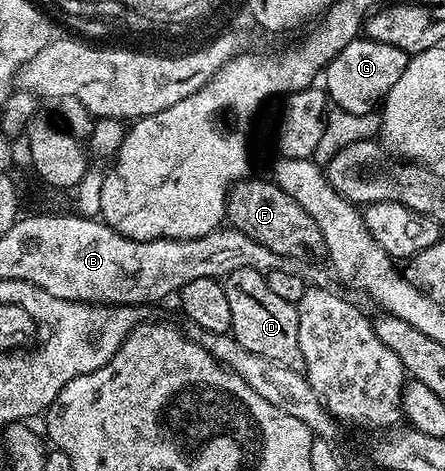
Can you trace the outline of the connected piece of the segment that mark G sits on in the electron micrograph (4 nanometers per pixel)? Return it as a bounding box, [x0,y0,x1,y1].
[324,37,410,115]

